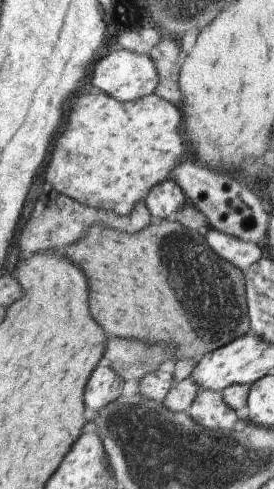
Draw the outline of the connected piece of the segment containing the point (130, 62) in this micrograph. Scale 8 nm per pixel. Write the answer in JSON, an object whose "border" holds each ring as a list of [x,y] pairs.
{"border":[[[115,50],[95,63],[95,71],[89,75],[87,87],[106,93],[118,102],[133,101],[154,91],[157,85],[155,66],[147,54],[138,54],[127,50]]]}

